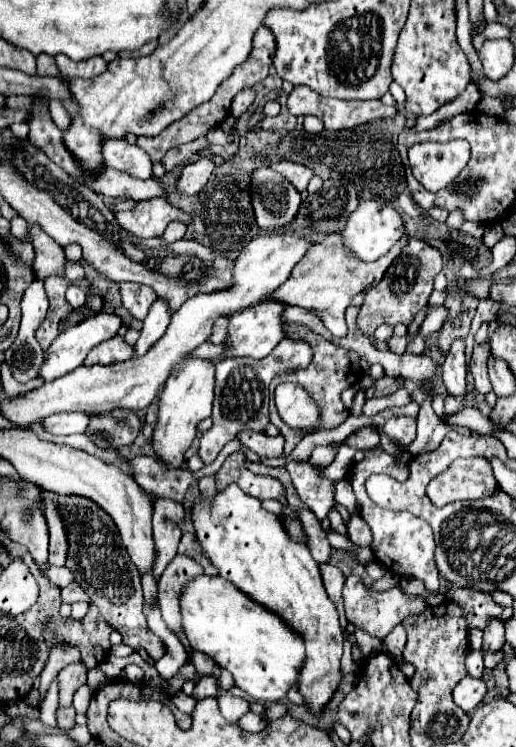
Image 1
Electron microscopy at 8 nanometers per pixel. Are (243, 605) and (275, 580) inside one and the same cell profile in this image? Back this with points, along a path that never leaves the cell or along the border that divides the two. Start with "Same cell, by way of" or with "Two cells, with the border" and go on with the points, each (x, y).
Two cells, with the border (218, 575), (235, 584), (249, 598), (264, 604), (265, 608), (279, 613), (279, 616), (289, 623), (289, 626), (298, 630), (306, 642), (305, 658)

